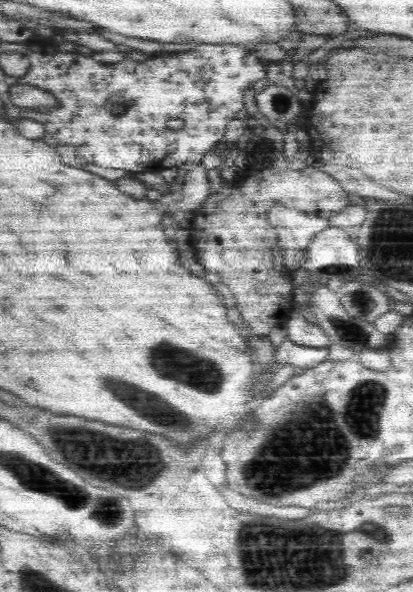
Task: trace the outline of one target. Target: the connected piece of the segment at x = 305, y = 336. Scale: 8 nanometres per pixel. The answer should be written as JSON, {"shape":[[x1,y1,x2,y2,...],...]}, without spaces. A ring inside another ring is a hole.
{"shape":[[299,304,291,309,288,316,282,328,285,329,289,342,307,347,329,346,329,337,317,325,303,318]]}

